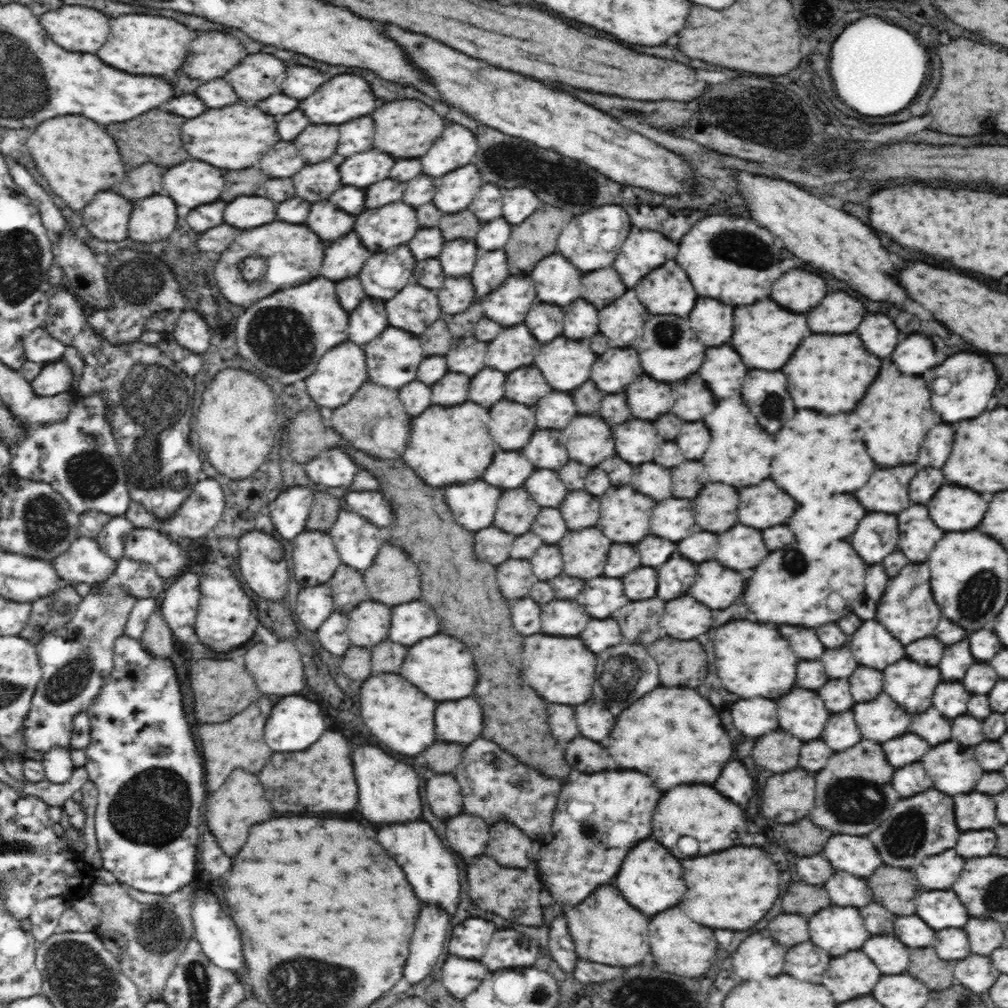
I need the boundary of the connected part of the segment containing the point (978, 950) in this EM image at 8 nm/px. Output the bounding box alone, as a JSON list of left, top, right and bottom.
[964,918,1004,956]

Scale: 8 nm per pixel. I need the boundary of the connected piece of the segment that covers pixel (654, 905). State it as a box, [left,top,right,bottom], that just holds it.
[616,840,686,914]

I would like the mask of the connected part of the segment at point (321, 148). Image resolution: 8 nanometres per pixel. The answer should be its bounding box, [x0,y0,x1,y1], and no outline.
[294,126,338,162]

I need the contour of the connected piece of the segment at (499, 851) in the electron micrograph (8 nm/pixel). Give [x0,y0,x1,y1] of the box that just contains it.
[486,821,539,868]

